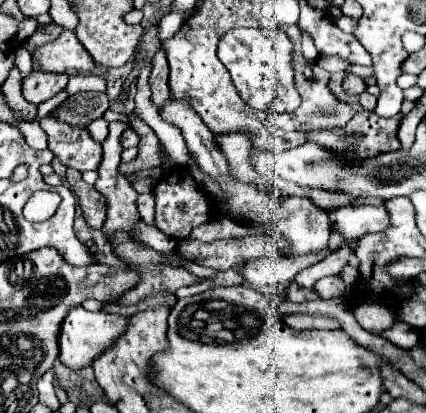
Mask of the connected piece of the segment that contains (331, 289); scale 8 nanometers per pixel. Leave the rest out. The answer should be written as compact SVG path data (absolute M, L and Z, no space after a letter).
M327 276L317 280L317 284L313 286L313 290L319 294L321 300L329 300L329 298L339 298L345 292L345 284L339 276Z

